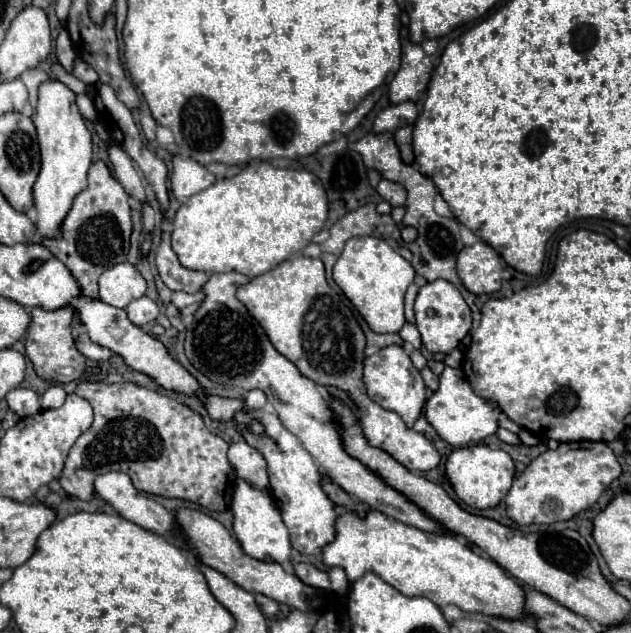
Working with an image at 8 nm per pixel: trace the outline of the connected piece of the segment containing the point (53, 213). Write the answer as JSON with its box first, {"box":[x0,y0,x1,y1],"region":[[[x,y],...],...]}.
{"box":[28,80,92,244],"region":[[[48,80],[40,86],[38,108],[34,116],[34,126],[40,144],[40,174],[32,188],[34,194],[34,236],[28,244],[42,244],[48,238],[60,238],[60,226],[72,208],[72,202],[80,190],[86,188],[86,174],[92,164],[92,134],[78,112],[76,94],[58,80]]]}

